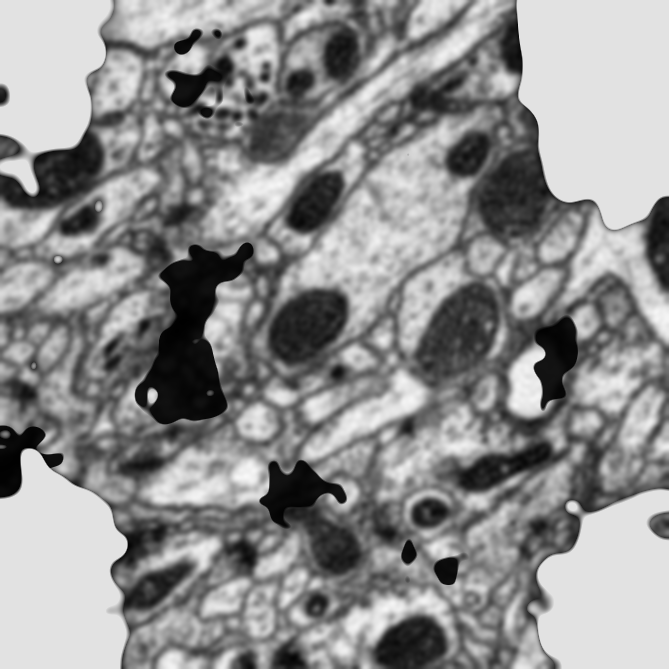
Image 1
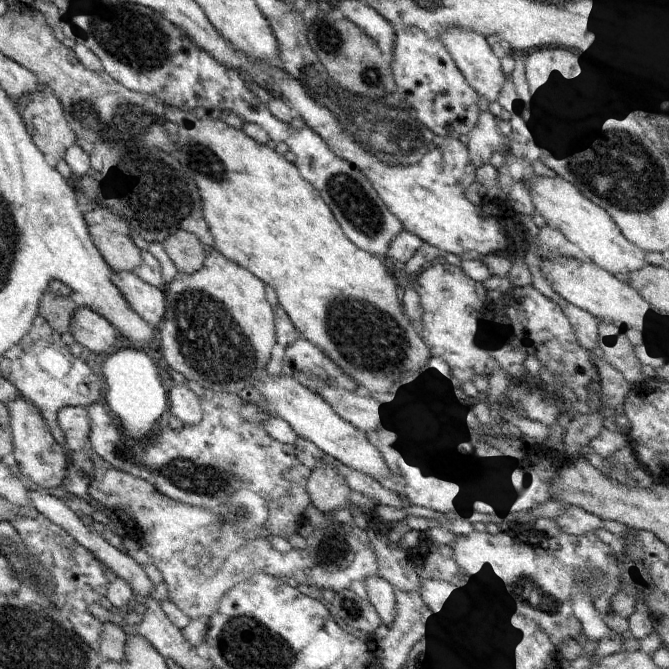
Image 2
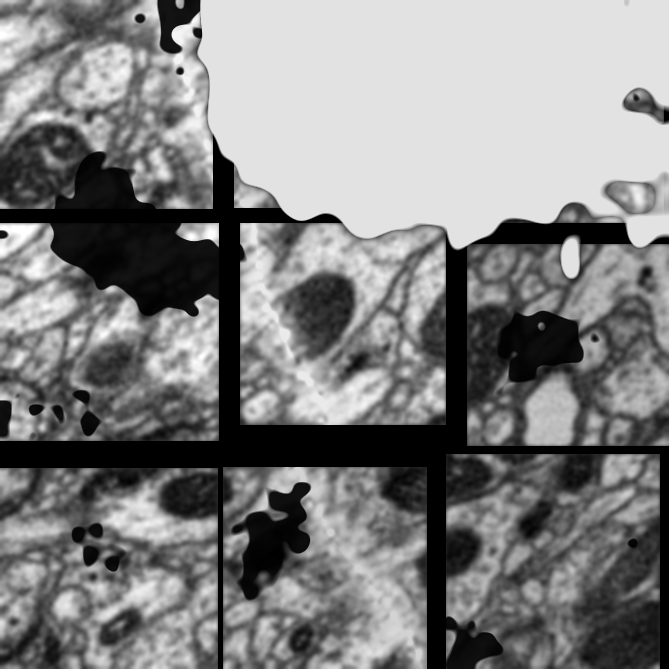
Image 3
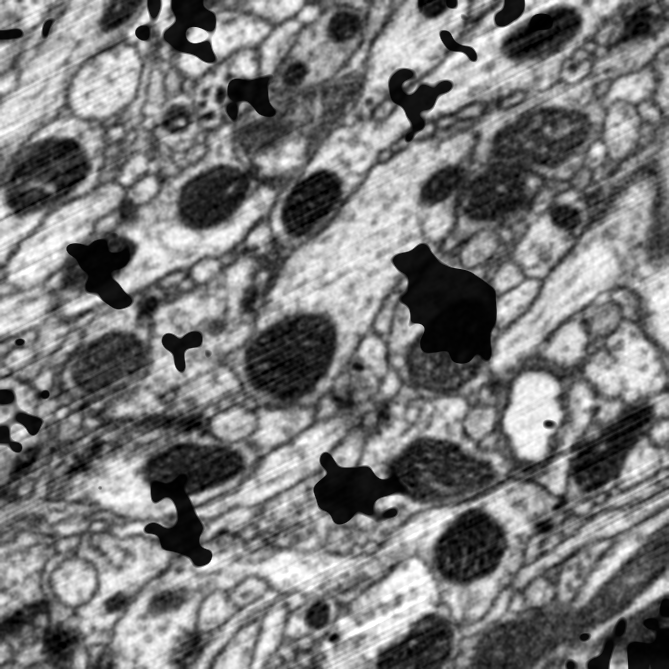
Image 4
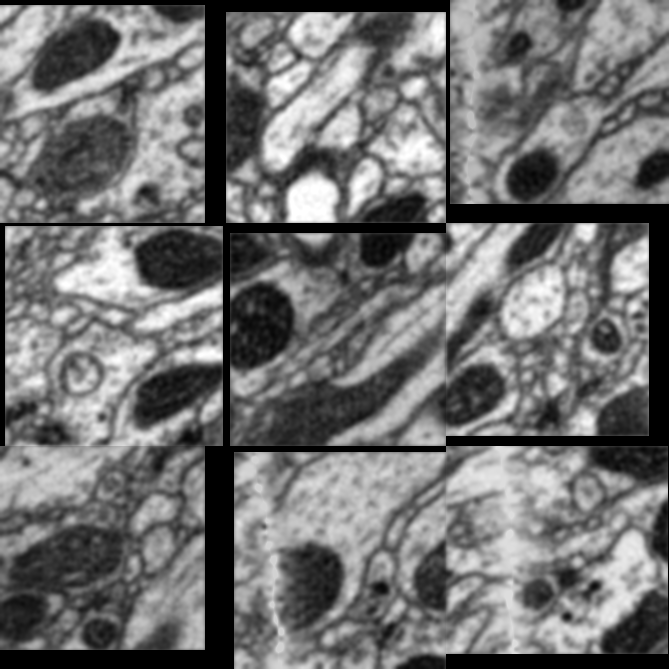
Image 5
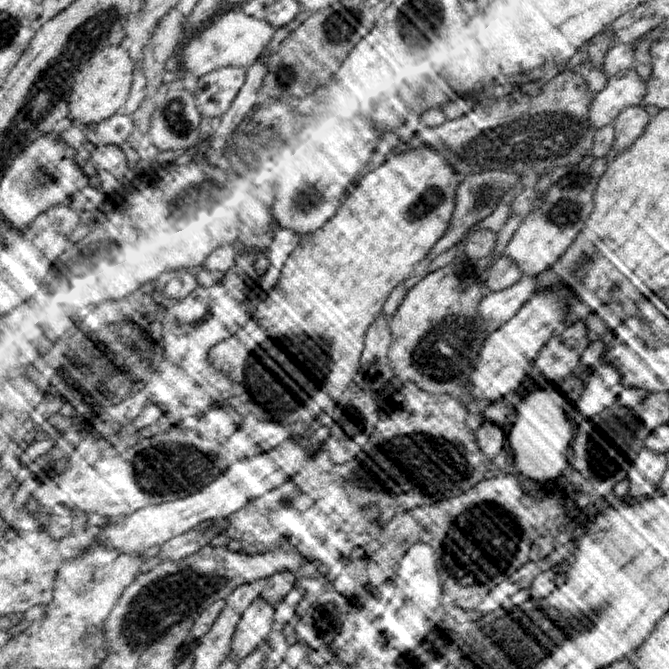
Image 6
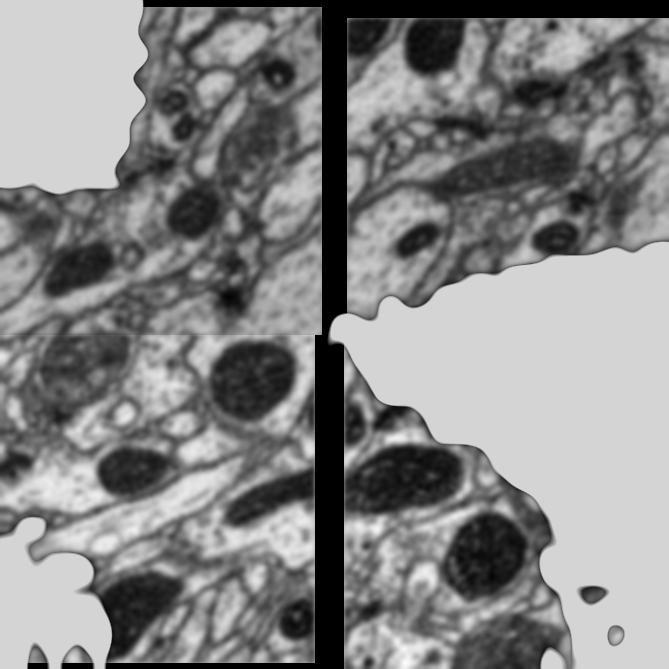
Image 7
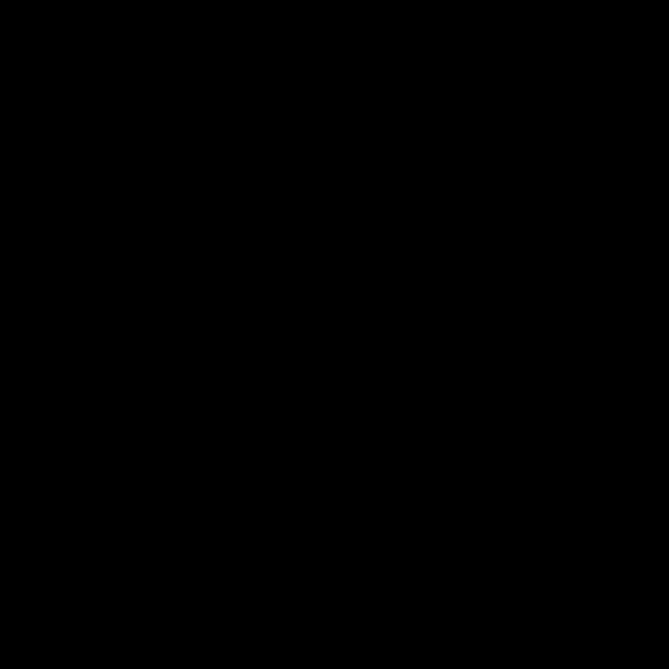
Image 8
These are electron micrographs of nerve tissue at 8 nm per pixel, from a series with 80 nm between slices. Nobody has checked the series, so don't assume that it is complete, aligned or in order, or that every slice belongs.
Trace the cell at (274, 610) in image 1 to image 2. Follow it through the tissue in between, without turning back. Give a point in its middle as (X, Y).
(412, 621)

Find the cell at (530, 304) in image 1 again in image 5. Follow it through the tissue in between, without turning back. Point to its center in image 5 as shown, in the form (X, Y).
(281, 90)

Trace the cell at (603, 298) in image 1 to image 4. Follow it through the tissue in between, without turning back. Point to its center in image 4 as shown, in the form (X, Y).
(602, 320)

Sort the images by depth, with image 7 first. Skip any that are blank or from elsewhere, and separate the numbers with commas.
7, 6, 5, 4, 3, 2, 1

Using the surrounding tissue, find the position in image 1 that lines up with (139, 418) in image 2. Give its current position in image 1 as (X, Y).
(529, 418)

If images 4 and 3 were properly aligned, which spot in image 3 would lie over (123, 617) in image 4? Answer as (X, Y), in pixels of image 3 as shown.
(120, 646)

